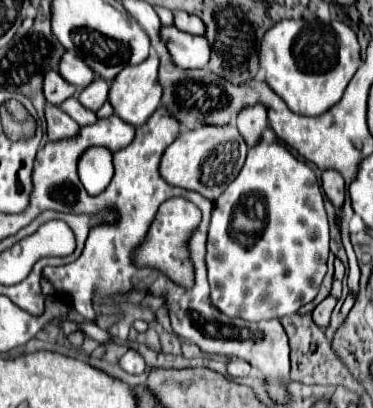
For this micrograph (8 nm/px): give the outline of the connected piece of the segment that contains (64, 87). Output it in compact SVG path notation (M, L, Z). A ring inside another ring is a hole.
M49 70L43 78L43 96L51 104L61 104L75 94L75 86L67 84L57 70Z

